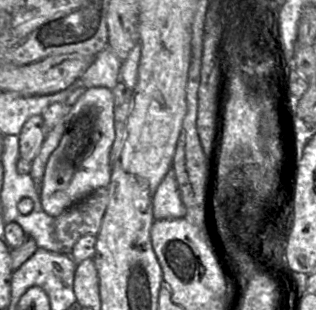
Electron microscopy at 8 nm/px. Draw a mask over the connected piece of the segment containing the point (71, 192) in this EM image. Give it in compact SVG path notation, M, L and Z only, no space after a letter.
M87 88L69 107L62 121L64 127L62 138L48 159L39 189L42 208L53 218L96 189L107 187L110 182L112 174L110 151L115 138L112 89Z

